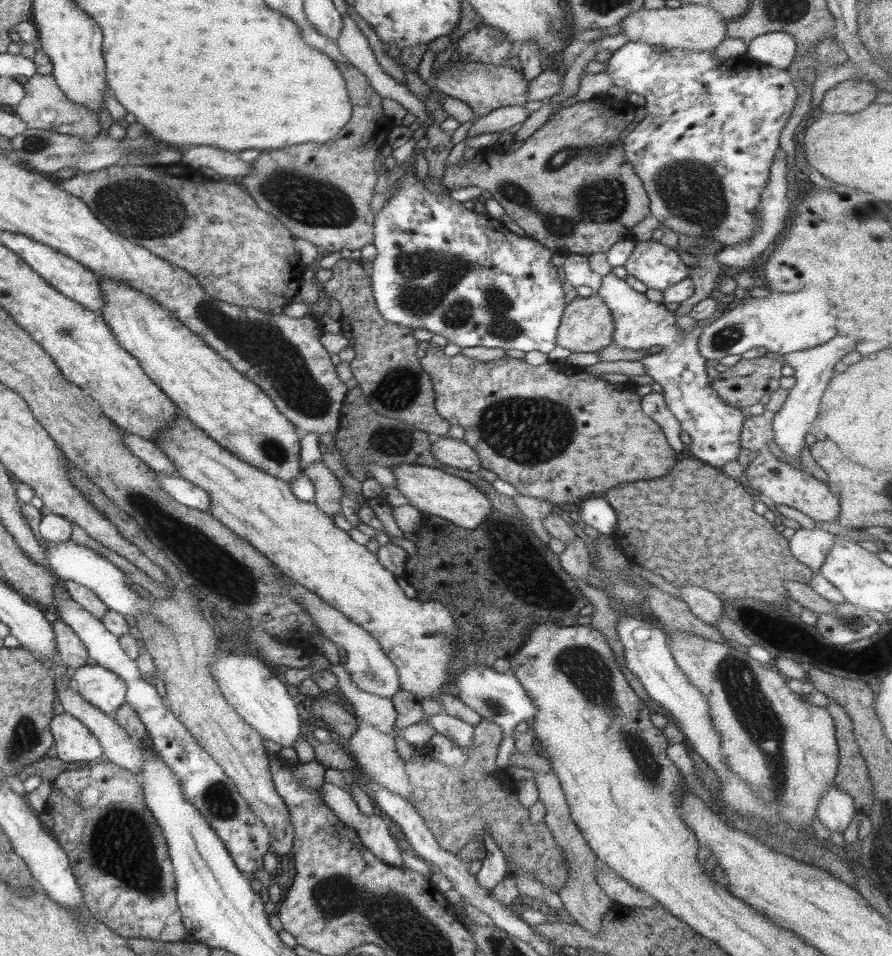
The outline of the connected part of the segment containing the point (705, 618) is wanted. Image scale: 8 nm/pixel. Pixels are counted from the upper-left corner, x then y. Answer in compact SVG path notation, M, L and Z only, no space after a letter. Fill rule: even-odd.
M683 585L678 588L680 599L687 603L689 610L700 621L716 628L716 622L723 613L720 598L707 589L695 585Z

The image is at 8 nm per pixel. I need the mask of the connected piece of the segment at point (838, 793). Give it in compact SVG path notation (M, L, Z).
M834 785L823 794L817 811L816 819L821 822L829 832L843 832L855 814L855 803L842 790L837 790Z

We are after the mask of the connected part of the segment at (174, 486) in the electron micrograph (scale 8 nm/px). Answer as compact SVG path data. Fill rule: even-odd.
M153 471L153 473L154 480L156 480L159 488L171 496L171 498L174 498L175 502L187 508L209 513L208 508L210 504L208 496L201 488L177 475L166 475L159 471Z

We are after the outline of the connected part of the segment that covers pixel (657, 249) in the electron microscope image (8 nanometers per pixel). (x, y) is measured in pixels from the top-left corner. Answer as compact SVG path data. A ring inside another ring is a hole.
M658 240L634 243L633 253L626 260L623 268L627 275L636 278L647 289L658 290L661 293L689 276L689 268L677 257L677 250L666 247Z

